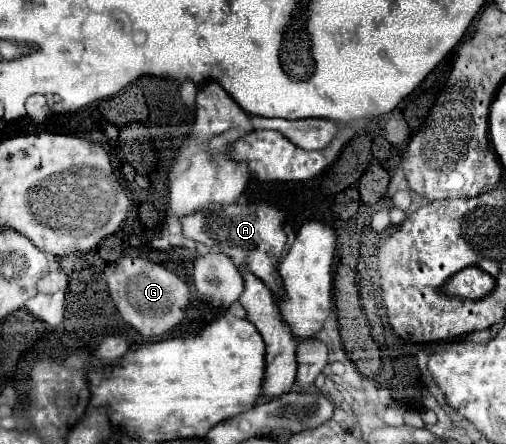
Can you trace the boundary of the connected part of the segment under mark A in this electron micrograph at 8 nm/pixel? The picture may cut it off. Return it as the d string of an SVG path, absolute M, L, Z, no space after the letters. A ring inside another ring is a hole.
M253 203L253 205L229 205L229 207L217 207L199 211L195 215L189 215L183 219L183 233L185 237L209 245L213 251L225 253L229 259L235 261L235 265L249 265L247 269L257 275L275 297L281 297L281 277L277 273L277 265L287 241L285 231L281 229L285 215L269 203Z

